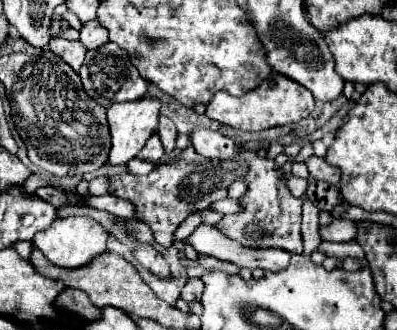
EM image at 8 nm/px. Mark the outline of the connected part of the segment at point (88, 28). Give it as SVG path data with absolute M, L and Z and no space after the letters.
M92 20L88 24L82 26L80 30L80 42L88 48L88 50L96 50L102 44L108 42L108 30L104 26L100 26L98 20Z

